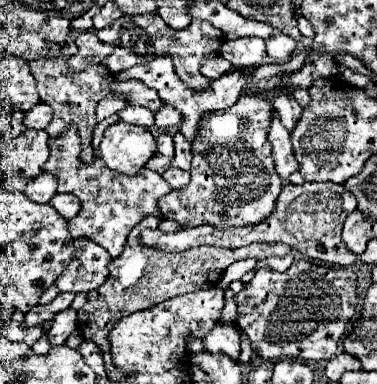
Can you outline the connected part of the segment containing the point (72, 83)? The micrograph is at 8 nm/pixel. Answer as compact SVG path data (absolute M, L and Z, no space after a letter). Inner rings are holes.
M68 42L62 46L58 58L40 58L40 60L32 60L30 72L36 78L38 84L38 94L40 100L44 104L48 104L50 108L54 108L54 118L48 124L46 132L48 136L60 136L60 132L66 130L68 124L76 124L80 138L82 138L82 154L80 160L84 164L92 164L94 162L94 152L92 152L92 130L96 126L96 104L112 93L115 95L123 95L127 98L129 105L142 106L156 112L160 108L160 98L154 90L150 90L143 82L139 80L127 80L119 82L114 79L114 76L108 72L108 68L104 68L102 64L92 64L82 72L72 72L72 68L68 68L68 58L76 52L76 44Z

